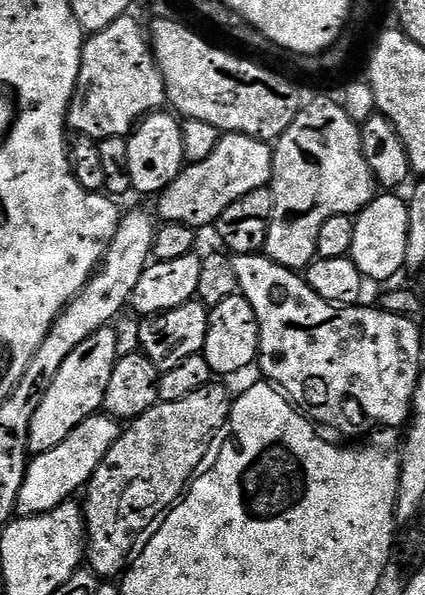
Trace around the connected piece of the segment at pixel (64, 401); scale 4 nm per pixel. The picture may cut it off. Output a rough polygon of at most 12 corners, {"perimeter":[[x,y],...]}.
{"perimeter":[[112,325],[58,369],[28,430],[41,455],[104,406]]}

